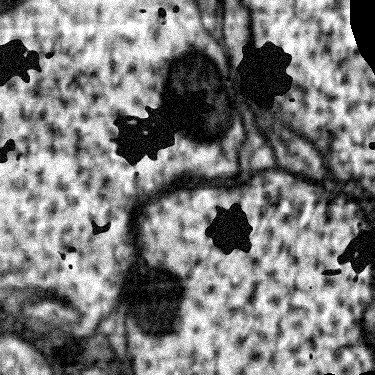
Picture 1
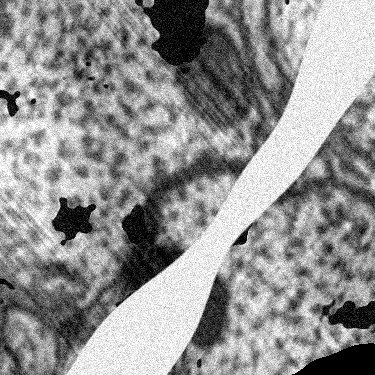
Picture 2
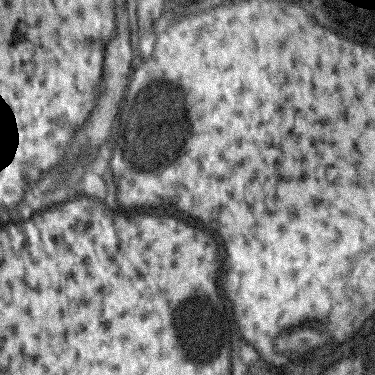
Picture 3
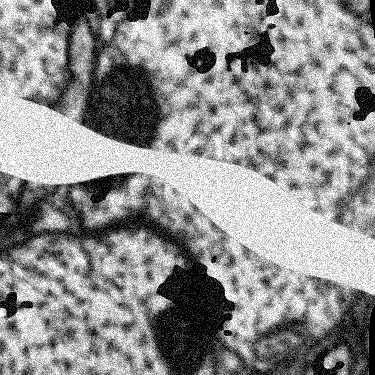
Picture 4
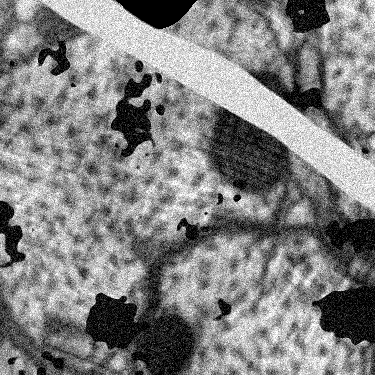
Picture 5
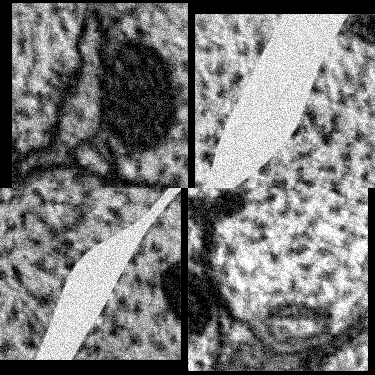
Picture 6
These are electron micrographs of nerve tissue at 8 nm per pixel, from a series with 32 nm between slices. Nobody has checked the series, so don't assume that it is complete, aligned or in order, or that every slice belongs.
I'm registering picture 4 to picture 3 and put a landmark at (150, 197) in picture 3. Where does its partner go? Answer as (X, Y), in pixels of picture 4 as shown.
(117, 212)

